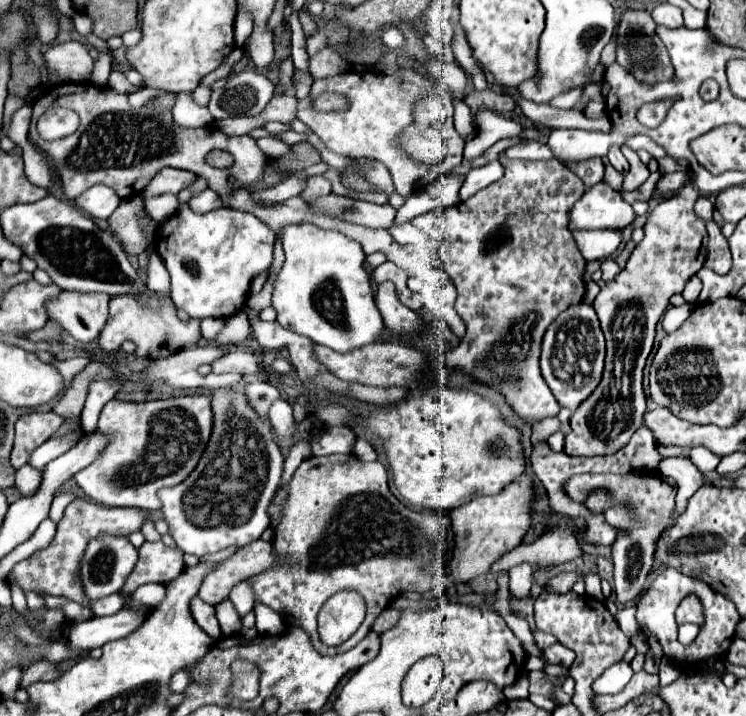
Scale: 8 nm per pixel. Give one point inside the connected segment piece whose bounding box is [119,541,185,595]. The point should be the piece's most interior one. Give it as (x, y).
(157, 563)

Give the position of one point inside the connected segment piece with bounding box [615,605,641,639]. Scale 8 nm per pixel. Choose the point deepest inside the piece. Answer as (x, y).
(625, 618)

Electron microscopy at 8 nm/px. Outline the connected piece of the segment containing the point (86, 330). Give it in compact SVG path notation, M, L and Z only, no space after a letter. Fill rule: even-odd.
M63 291L47 305L47 309L49 317L57 321L67 333L71 333L79 343L89 343L95 341L105 327L109 299L111 297L105 293Z

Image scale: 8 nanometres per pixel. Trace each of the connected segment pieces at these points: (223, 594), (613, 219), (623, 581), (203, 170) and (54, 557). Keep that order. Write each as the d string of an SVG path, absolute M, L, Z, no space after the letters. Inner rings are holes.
M257 539L255 543L241 547L233 557L221 561L221 565L205 577L199 589L199 597L209 605L217 605L229 597L233 585L253 575L259 575L261 571L273 565L275 565L273 545Z
M597 183L587 189L571 211L573 229L625 229L635 221L633 207L623 201L621 191L615 191L607 183Z
M573 475L567 483L565 483L565 491L573 501L583 501L587 499L589 491L595 489L605 489L607 493L611 493L611 507L603 513L605 519L615 525L615 527L625 527L629 529L627 537L617 537L613 543L613 577L615 577L615 595L621 603L633 601L637 599L643 591L645 591L645 581L647 581L647 573L649 567L653 563L653 541L661 535L661 531L665 529L673 505L675 505L675 493L677 493L677 485L671 477L645 477L645 479L631 479L621 477L621 475ZM623 499L631 499L635 501L635 513L629 513L627 509L623 509L619 503Z
M61 83L51 87L35 105L33 119L29 129L31 141L47 151L55 167L61 175L63 193L67 199L79 197L89 187L103 183L113 187L119 197L135 197L145 185L155 177L163 167L183 167L199 177L209 181L209 189L213 189L221 199L227 199L237 189L247 189L253 183L263 179L265 165L269 157L257 147L253 137L229 137L219 131L215 125L211 127L179 127L173 121L171 111L157 111L151 103L141 109L129 107L127 95L117 93L111 87L97 87L93 83ZM51 107L65 107L79 115L79 129L73 135L67 135L57 141L43 141L37 133L37 119ZM211 149L229 151L235 157L235 167L231 169L207 169L205 155ZM227 177L235 177L235 183L227 183Z
M73 499L65 511L65 517L57 525L57 535L53 543L43 549L33 553L29 559L17 563L13 567L13 575L17 583L21 585L23 591L35 591L43 593L47 591L49 595L73 599L85 607L89 607L95 615L115 615L117 611L123 609L123 597L119 593L99 599L99 601L89 601L83 593L83 587L79 585L79 563L83 559L83 553L87 549L87 543L97 537L99 533L111 533L111 535L131 535L141 529L141 525L149 519L147 511L143 509L123 509L123 507L103 507L95 505L89 499Z

